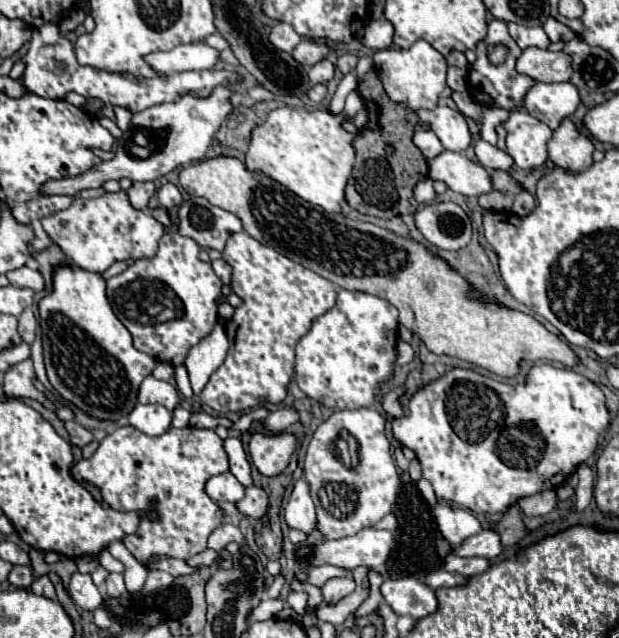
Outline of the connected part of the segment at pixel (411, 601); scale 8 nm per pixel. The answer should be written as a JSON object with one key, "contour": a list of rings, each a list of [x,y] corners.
{"contour":[[[415,577],[387,579],[381,585],[381,593],[397,615],[413,615],[415,619],[423,619],[439,607],[435,591]]]}

